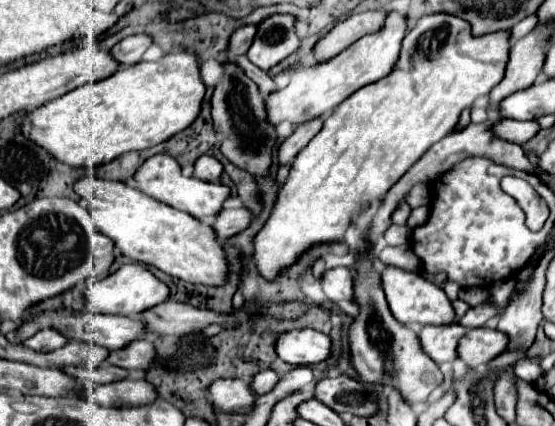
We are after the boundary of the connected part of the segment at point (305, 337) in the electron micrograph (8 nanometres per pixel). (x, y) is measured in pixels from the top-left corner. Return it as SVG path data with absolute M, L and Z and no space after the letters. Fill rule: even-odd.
M312 328L292 330L278 338L276 354L294 366L308 366L324 362L332 352L332 340L328 334Z

